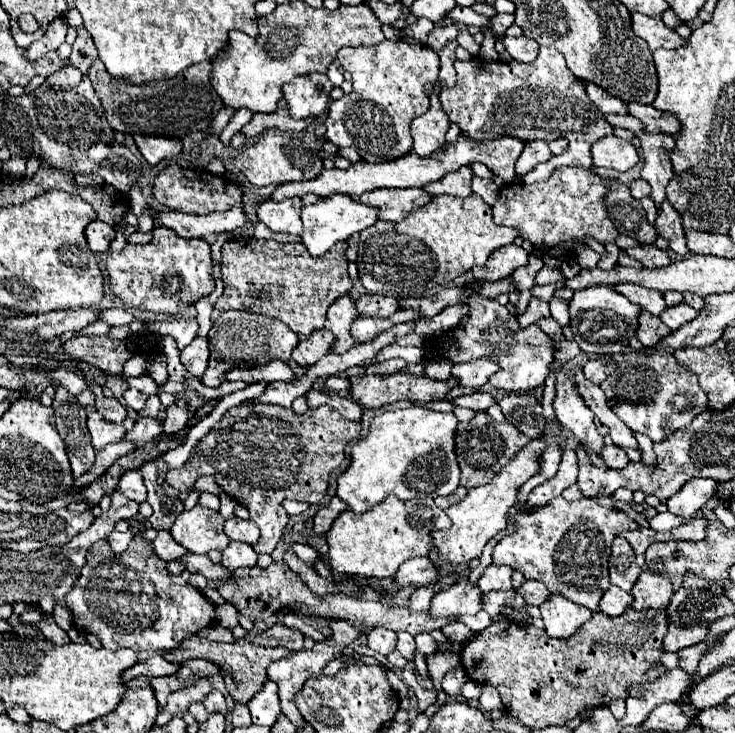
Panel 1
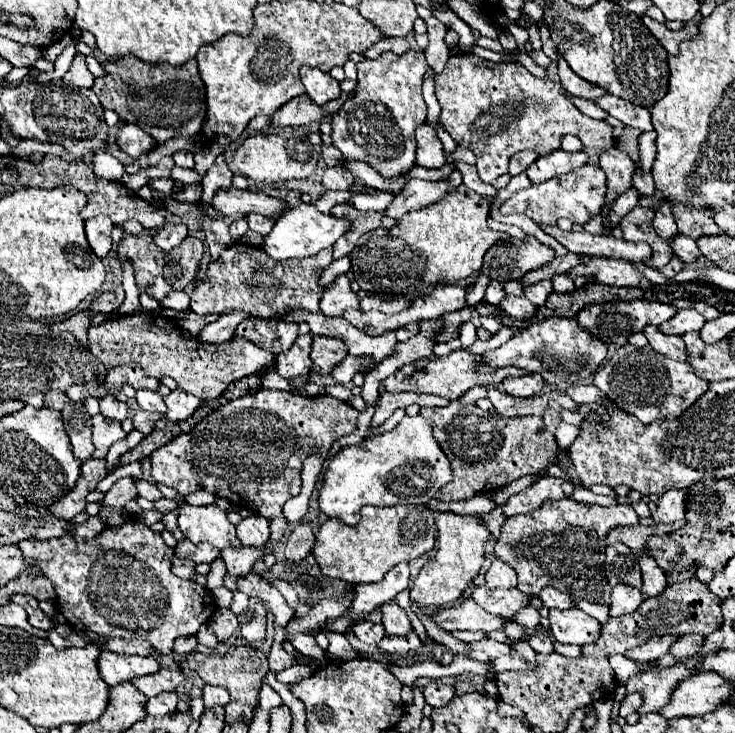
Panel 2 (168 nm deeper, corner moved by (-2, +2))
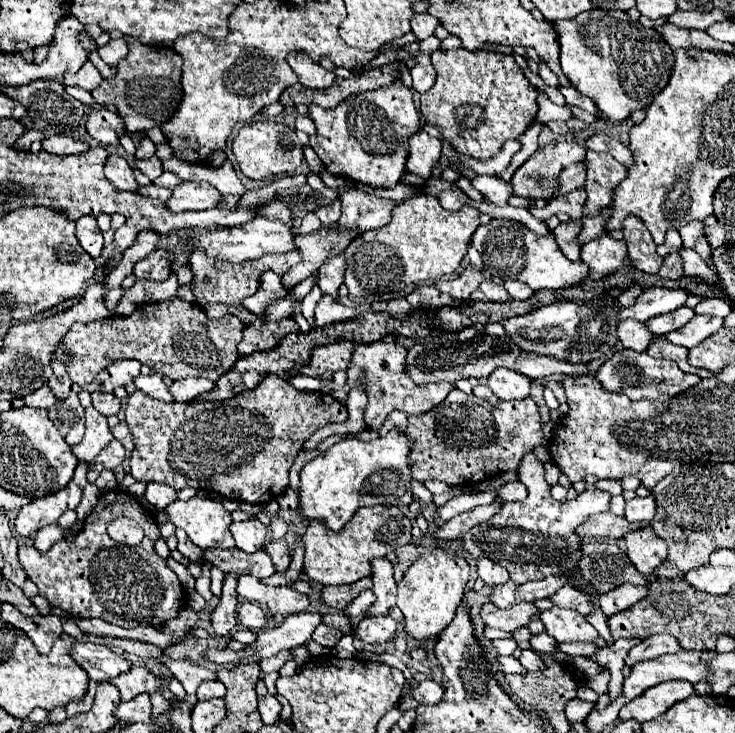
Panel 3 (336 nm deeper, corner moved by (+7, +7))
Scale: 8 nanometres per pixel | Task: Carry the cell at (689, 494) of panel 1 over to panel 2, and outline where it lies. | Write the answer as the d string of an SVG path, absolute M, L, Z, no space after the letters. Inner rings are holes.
M668 490L658 500L658 510L652 512L656 524L672 524L686 516L686 490Z

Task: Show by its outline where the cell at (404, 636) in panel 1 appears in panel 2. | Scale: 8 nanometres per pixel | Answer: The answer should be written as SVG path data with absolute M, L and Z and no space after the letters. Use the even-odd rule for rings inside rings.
M396 602L382 604L382 612L384 612L384 616L382 616L382 626L386 628L386 634L406 638L408 632L412 630L412 624L410 624L406 612L404 612Z

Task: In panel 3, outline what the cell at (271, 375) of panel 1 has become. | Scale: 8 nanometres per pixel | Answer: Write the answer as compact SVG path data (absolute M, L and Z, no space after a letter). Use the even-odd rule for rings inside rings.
M171 297L169 301L139 305L129 317L107 317L85 325L77 323L65 335L63 343L65 343L65 353L69 357L67 372L77 385L91 383L105 367L109 367L119 359L137 359L143 365L149 365L151 369L165 373L173 381L185 377L207 377L211 381L217 381L239 359L237 345L241 337L243 337L243 323L235 315L227 315L223 319L209 319L203 313L201 305L183 301L179 297Z

